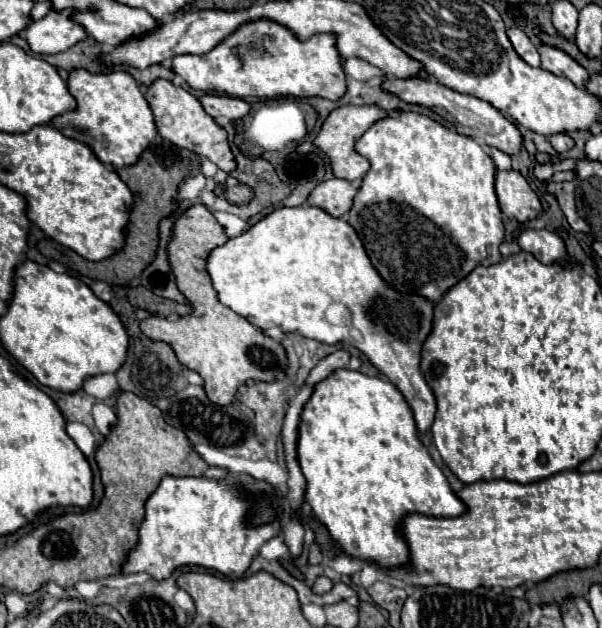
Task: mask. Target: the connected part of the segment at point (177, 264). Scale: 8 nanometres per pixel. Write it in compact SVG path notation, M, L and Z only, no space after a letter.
M193 204L189 206L173 224L171 240L167 244L167 258L171 272L175 276L175 284L179 292L187 298L191 306L189 316L179 316L177 320L161 318L161 316L149 316L141 320L139 328L141 332L151 340L167 342L177 360L187 366L189 370L195 370L203 378L203 388L207 392L207 398L213 404L231 404L237 388L245 384L247 380L277 380L281 372L289 370L289 358L285 348L269 338L263 336L263 332L255 326L251 326L243 316L237 316L231 308L225 308L209 284L209 276L205 272L205 256L215 248L225 244L227 236L213 218L213 214L201 206Z

